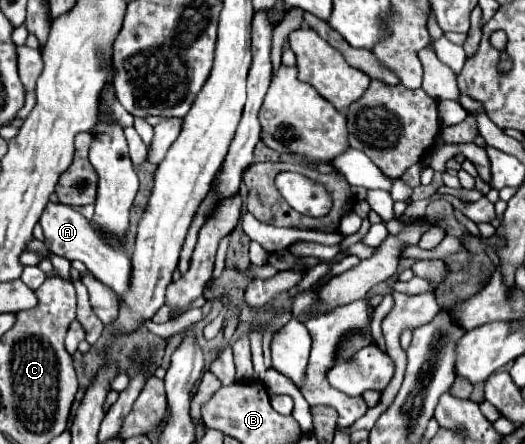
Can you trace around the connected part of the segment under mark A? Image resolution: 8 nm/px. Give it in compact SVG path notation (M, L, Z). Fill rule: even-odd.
M48 202L46 210L42 212L40 218L40 226L44 230L44 242L48 246L50 252L64 256L68 260L80 260L86 264L86 268L106 286L110 286L114 292L118 294L126 294L126 290L130 288L130 258L122 248L116 248L112 244L108 244L98 232L96 228L92 228L92 224L80 214L76 212L72 206L64 206L64 204L54 204Z

